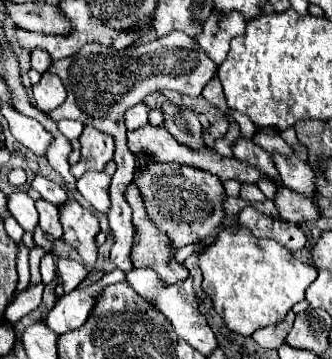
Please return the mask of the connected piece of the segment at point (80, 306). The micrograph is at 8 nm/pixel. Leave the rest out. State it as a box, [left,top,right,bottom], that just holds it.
[46,270,125,334]

